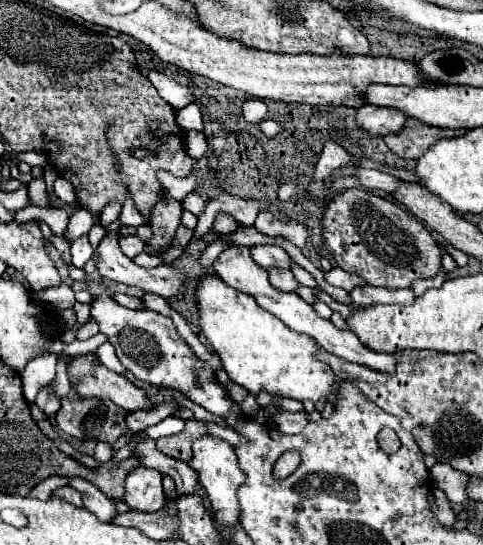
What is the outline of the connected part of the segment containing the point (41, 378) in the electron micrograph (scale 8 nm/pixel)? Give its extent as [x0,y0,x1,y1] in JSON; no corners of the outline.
[21,355,57,403]

